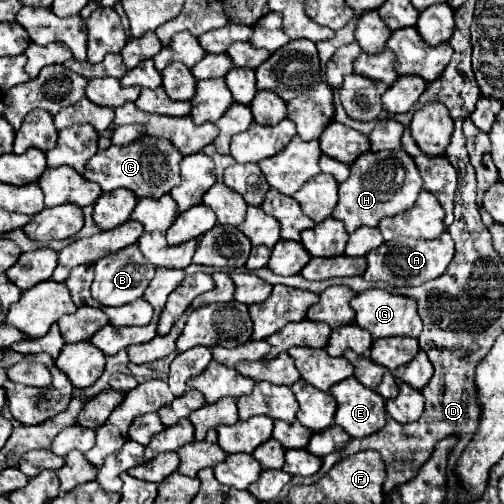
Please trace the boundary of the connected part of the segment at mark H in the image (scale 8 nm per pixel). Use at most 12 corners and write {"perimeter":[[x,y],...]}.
{"perimeter":[[403,150],[363,152],[333,218],[351,234],[409,210],[423,180]]}

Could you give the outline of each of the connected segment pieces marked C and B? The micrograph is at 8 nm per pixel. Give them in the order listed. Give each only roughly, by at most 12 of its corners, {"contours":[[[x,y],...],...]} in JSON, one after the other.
{"contours":[[[141,136],[99,150],[85,178],[137,198],[171,192],[183,154]],[[139,246],[95,264],[91,294],[103,306],[141,298],[155,266]]]}

